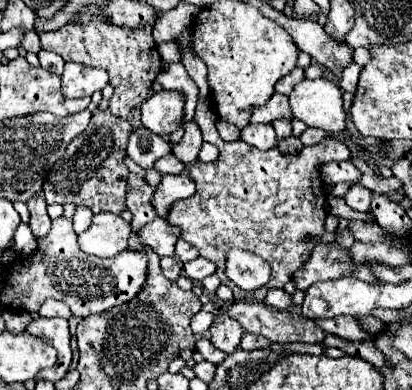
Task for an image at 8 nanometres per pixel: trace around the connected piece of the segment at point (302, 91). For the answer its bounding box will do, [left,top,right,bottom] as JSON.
[289,78,345,134]

